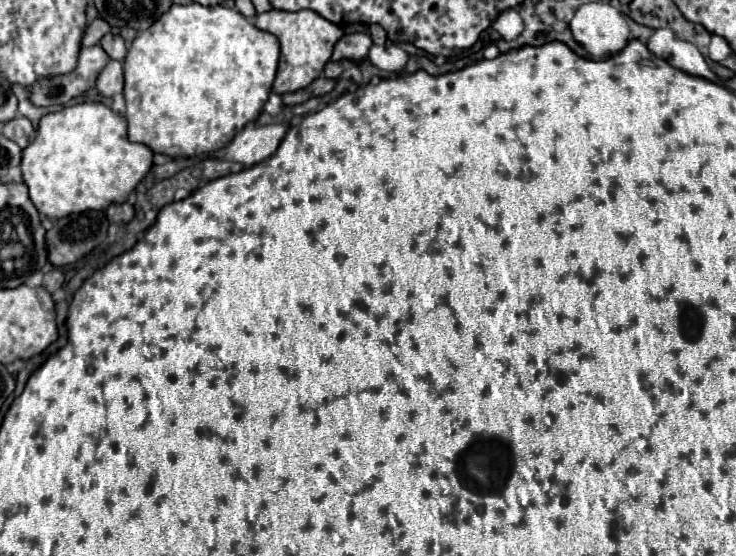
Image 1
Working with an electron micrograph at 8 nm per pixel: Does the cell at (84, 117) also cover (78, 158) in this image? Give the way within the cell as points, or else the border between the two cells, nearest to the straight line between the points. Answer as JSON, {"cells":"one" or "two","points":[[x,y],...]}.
{"cells":"one","points":[[78,138]]}

